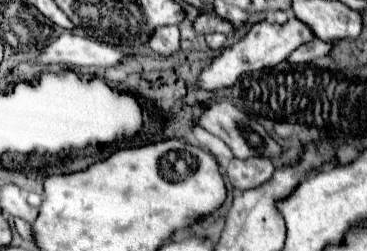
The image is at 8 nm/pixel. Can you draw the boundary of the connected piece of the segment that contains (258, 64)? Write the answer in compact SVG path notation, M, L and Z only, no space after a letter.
M290 18L288 24L280 26L280 24L270 24L266 20L254 24L238 42L226 46L222 50L222 54L218 58L214 58L200 74L198 74L198 88L200 90L220 90L220 88L230 88L236 84L236 80L246 74L246 72L256 72L268 66L276 66L282 60L286 60L298 46L310 42L314 36L310 34L310 30L306 30L306 26L302 26L302 22L298 22L296 18Z

